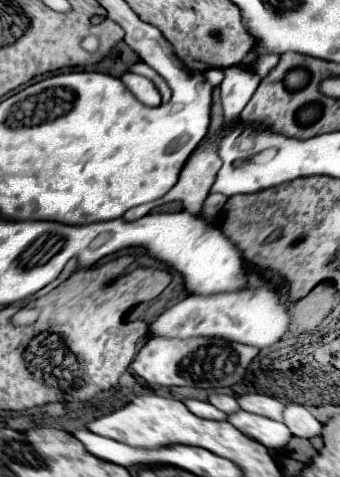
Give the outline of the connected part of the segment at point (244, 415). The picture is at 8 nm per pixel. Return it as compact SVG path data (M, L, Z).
M237 411L233 415L229 415L229 423L233 423L239 431L243 431L245 435L253 437L255 441L263 443L269 449L283 449L289 439L293 437L289 433L289 427L285 427L281 421L273 421L269 417L263 415L255 415L249 411Z

